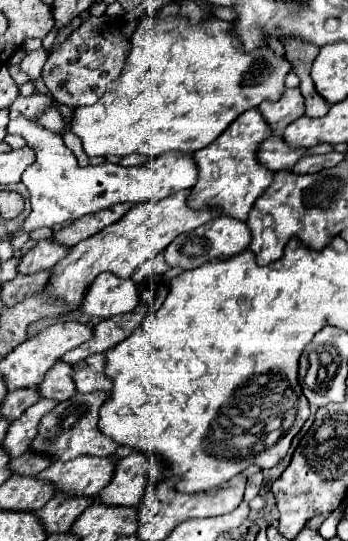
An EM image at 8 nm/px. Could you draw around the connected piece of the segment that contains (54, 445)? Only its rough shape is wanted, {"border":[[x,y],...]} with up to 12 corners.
{"border":[[75,393],[39,423],[29,451],[53,461],[109,457],[97,431],[107,393]]}

